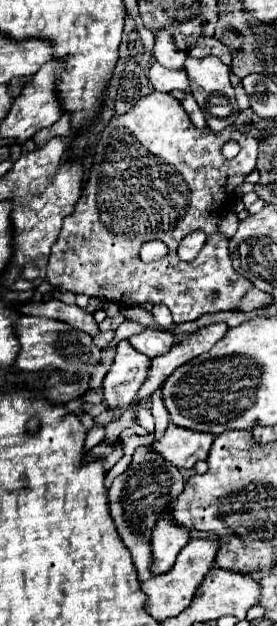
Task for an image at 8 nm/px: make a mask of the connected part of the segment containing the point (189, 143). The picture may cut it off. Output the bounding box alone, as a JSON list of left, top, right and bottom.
[45,92,257,324]

